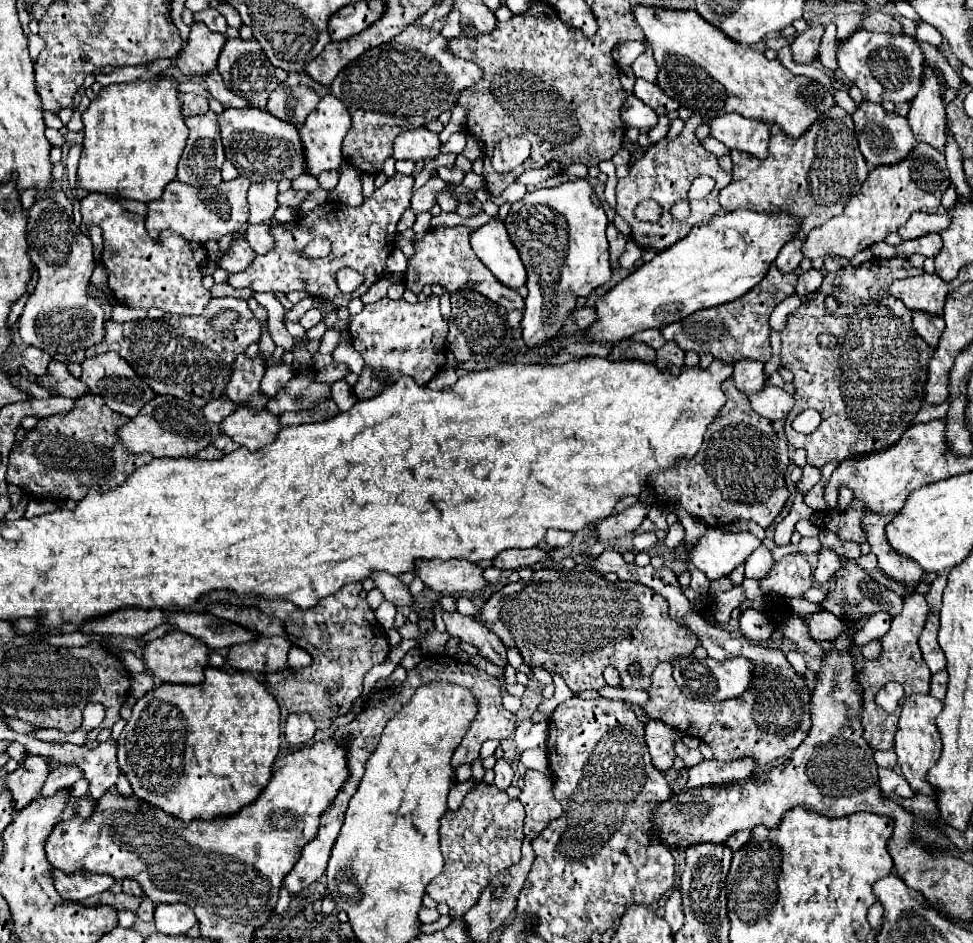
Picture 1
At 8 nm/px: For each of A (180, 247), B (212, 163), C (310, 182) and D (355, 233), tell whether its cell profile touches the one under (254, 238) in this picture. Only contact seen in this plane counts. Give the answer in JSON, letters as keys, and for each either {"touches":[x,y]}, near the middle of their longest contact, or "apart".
{"A":"apart","B":"apart","C":"apart","D":{"touches":[272,244]}}

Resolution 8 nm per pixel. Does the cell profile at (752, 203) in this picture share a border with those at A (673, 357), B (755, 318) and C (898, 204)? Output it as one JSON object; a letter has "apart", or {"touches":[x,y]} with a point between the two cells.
{"A":"apart","B":"apart","C":{"touches":[843,206]}}

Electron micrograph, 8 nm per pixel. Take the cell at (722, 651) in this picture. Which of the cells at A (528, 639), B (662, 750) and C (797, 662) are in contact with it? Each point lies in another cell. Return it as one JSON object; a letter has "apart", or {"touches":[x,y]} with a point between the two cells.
{"A":{"touches":[667,604]},"B":{"touches":[667,724]},"C":{"touches":[793,667]}}

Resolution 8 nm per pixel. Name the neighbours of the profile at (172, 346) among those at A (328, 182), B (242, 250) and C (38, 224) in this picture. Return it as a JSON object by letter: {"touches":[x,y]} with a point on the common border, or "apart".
{"A":"apart","B":"apart","C":{"touches":[103,334]}}

